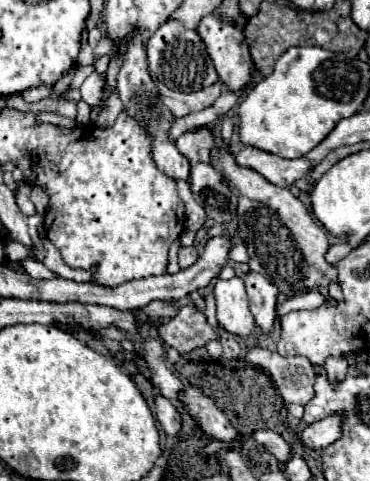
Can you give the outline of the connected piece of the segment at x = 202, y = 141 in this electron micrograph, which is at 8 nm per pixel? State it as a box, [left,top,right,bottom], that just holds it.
[176,127,214,163]

